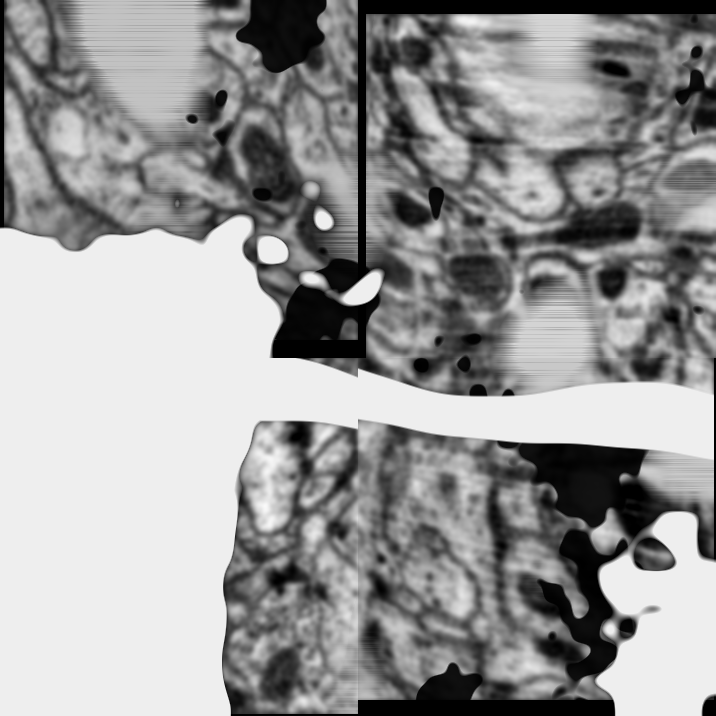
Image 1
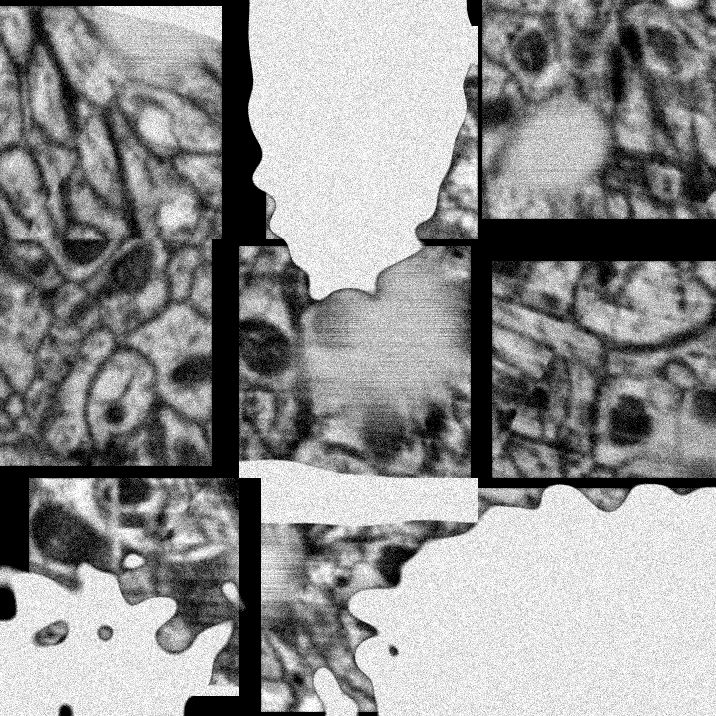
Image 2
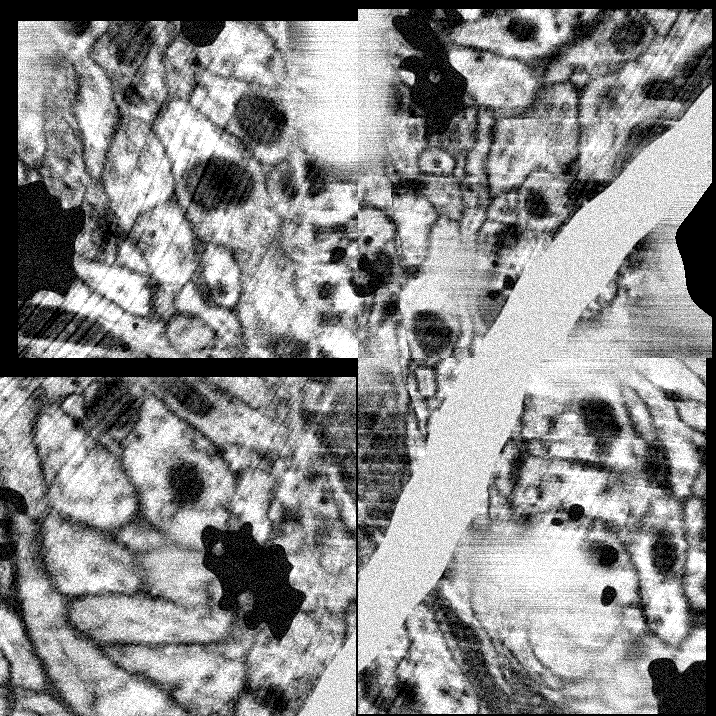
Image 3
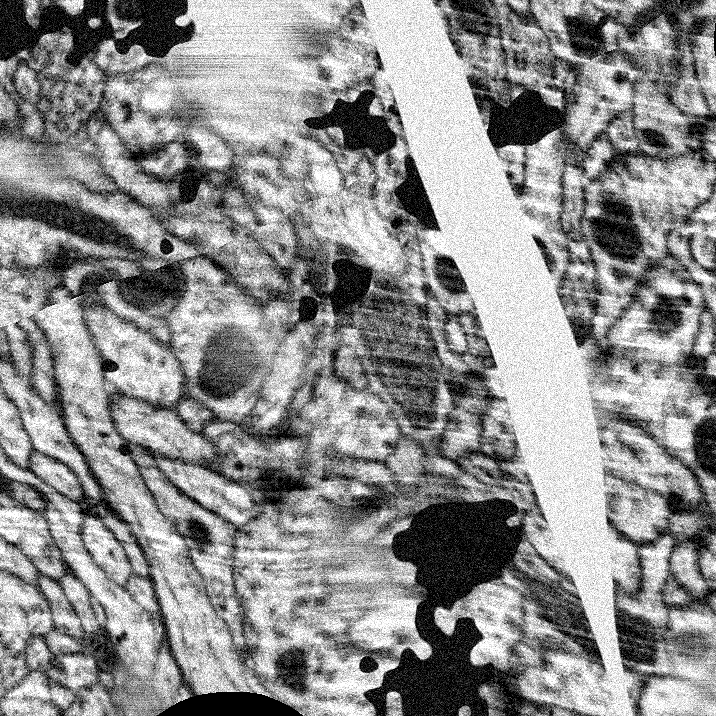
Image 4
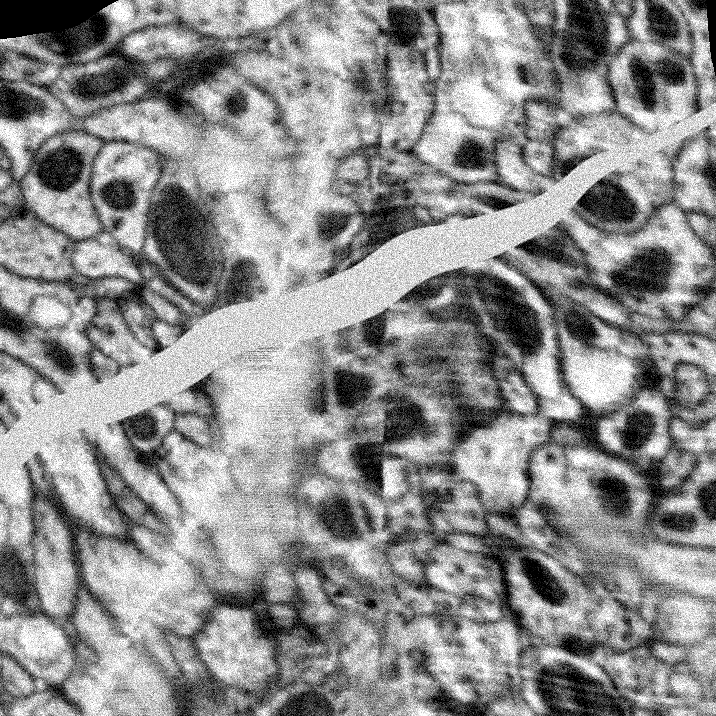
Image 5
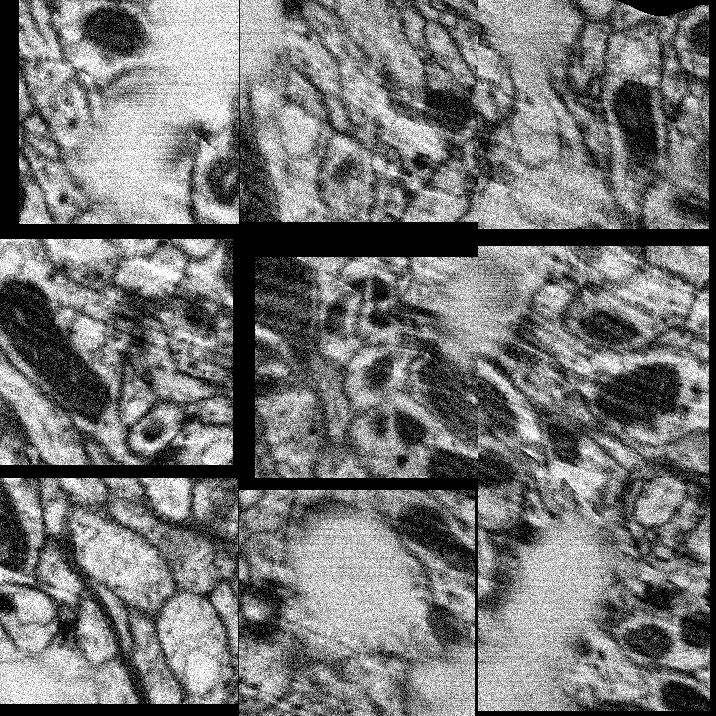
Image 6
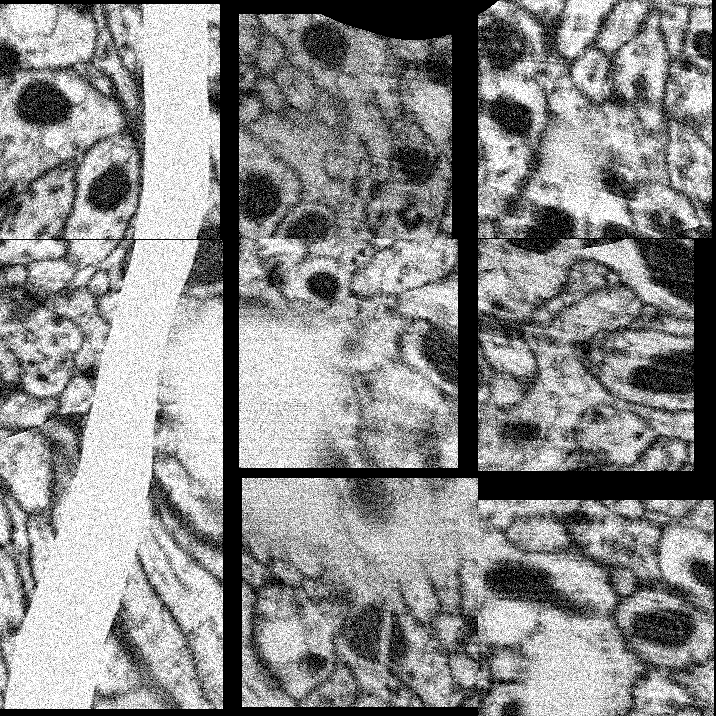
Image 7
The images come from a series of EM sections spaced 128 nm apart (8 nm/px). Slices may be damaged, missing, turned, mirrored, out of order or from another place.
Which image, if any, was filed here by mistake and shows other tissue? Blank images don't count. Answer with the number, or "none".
none

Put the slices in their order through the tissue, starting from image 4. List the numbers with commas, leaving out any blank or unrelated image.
4, 3, 2, 1, 5, 6, 7

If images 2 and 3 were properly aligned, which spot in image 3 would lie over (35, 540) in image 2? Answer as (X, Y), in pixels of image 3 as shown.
(239, 341)

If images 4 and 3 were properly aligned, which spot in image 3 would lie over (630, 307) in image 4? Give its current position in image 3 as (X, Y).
(559, 400)

